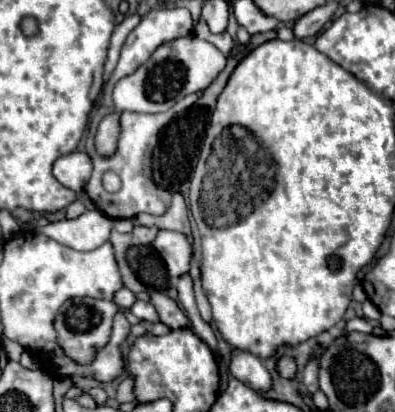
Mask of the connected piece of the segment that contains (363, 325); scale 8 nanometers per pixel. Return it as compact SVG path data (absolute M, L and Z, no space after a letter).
M352 318L350 322L348 322L348 326L346 326L346 332L366 332L366 334L370 334L372 332L372 326L370 326L370 322L366 320L366 318Z

